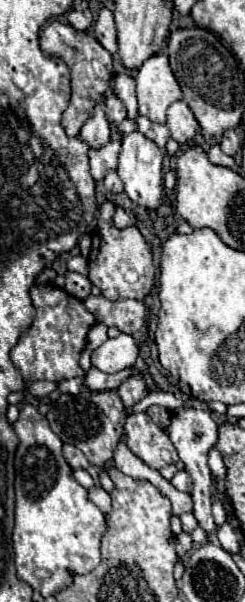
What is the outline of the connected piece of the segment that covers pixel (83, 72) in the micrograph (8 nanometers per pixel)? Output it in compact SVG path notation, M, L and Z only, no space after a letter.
M49 22L47 28L43 30L43 48L47 54L59 56L65 60L65 64L71 70L71 100L63 112L61 126L69 136L77 136L81 130L81 124L89 118L95 102L105 94L109 88L109 80L113 76L113 66L111 66L111 54L89 34L75 30L69 24L61 22Z

